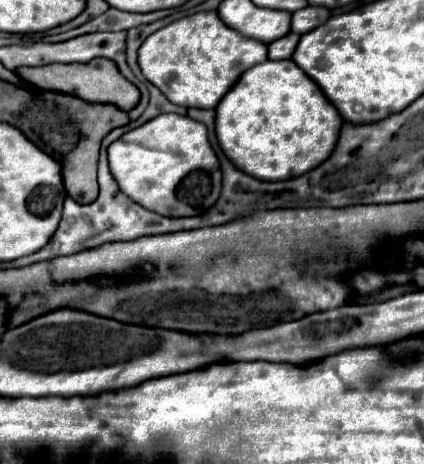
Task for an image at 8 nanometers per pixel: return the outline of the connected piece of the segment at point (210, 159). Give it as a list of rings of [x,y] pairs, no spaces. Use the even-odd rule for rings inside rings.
[[[160,114],[150,122],[126,132],[108,146],[108,164],[120,190],[156,214],[200,214],[220,196],[222,172],[208,142],[206,126],[190,120],[188,116]]]

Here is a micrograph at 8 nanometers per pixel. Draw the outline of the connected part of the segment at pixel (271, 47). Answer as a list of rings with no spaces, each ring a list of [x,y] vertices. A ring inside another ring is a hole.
[[[290,32],[284,38],[268,44],[268,58],[270,60],[286,60],[286,58],[290,58],[296,44],[298,44],[298,40],[300,40],[300,34]]]

